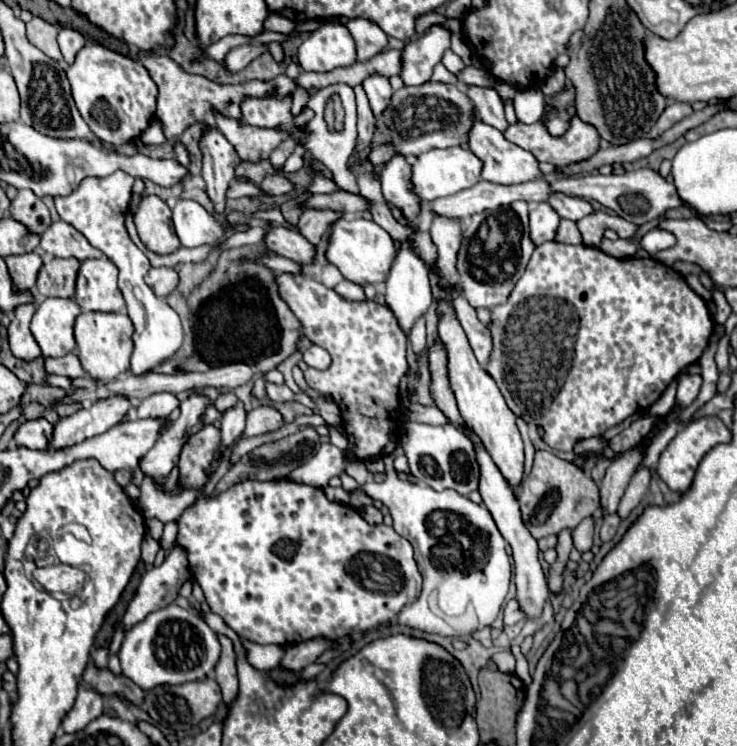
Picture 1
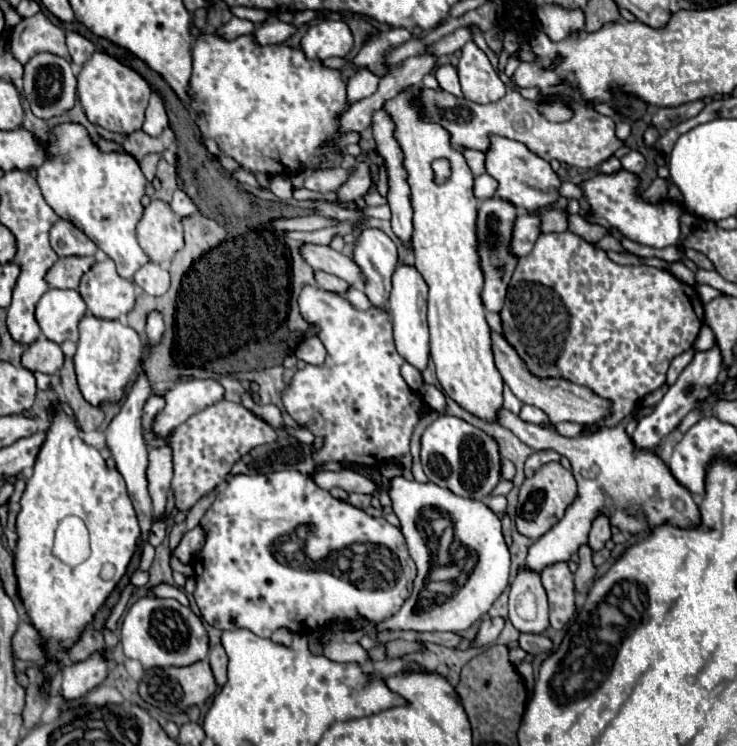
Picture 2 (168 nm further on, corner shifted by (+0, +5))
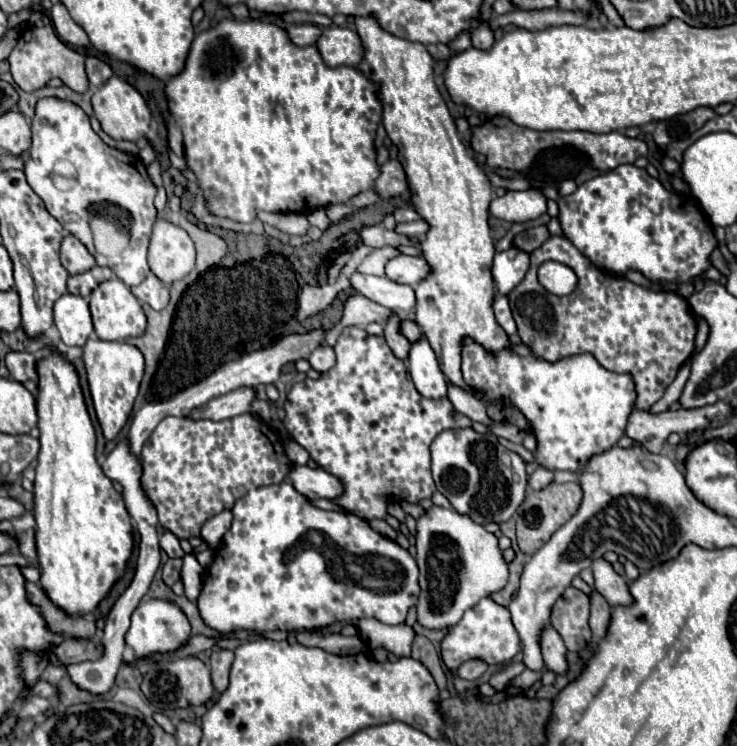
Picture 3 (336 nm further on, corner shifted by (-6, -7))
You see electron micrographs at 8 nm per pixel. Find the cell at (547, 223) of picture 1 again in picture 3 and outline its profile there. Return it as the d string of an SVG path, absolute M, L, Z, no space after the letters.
M509 248L507 252L495 254L493 262L493 280L497 286L497 292L507 296L525 276L529 270L529 254L521 252L517 248Z

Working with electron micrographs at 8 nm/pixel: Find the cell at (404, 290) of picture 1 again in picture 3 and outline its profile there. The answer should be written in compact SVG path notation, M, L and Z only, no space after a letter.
M421 338L419 342L411 344L411 354L407 360L411 380L417 388L417 392L425 398L443 398L447 396L447 382L439 368L439 362L435 358L435 352L431 350L427 338Z

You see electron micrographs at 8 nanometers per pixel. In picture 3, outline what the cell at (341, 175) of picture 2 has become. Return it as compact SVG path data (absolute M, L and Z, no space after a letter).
M369 190L369 192L361 192L359 196L355 196L355 198L353 198L353 204L359 206L359 208L363 208L363 206L371 206L371 204L375 204L377 200L379 200L379 194L373 192L373 190Z

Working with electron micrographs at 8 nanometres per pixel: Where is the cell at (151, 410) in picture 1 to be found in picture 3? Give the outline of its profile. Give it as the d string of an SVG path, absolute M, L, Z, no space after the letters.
M241 414L235 418L221 420L221 422L213 422L213 420L195 422L185 416L183 418L167 416L153 430L149 438L149 446L143 446L141 460L143 460L141 462L143 464L141 486L157 510L159 528L173 532L179 540L201 536L201 526L206 520L219 514L221 510L231 508L237 496L243 496L251 486L259 488L259 486L283 482L283 478L287 476L291 468L291 462L277 434L273 434L273 430L263 420L257 420L253 414Z

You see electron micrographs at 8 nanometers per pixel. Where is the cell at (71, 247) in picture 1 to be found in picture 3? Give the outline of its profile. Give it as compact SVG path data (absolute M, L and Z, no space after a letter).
M67 234L63 238L61 244L61 262L65 266L65 270L73 276L73 274L81 274L87 272L89 268L95 266L95 258L87 252L87 248L71 234Z

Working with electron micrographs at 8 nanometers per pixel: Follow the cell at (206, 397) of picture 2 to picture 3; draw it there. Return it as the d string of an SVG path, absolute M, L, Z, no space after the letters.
M239 388L237 392L229 392L229 396L219 396L217 400L211 400L207 406L195 408L191 412L191 418L209 418L209 420L225 420L239 414L245 414L251 410L251 402L257 398L257 392L253 388Z

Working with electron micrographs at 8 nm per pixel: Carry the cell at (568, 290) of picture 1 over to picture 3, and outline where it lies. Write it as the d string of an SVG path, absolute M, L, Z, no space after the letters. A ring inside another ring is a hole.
M561 236L549 238L543 246L533 250L529 258L531 266L523 282L509 294L511 312L523 344L531 346L535 356L549 362L591 352L603 368L633 374L637 408L649 410L673 382L679 366L693 354L697 324L687 300L675 292L651 292L627 278L595 268ZM545 260L557 260L577 274L579 284L569 296L553 296L537 282L537 268Z

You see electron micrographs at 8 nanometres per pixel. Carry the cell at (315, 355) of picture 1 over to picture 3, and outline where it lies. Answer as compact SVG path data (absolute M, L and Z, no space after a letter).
M319 346L317 350L313 350L313 354L309 356L309 364L317 370L317 372L327 372L329 368L333 368L335 364L335 352L331 346Z

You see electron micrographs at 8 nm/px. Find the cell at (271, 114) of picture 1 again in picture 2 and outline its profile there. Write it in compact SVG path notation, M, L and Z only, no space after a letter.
M203 34L197 38L195 42L195 48L193 48L193 76L191 76L191 96L193 96L193 102L189 104L191 112L193 114L199 114L203 112L201 118L197 118L197 124L201 128L201 134L203 138L213 138L219 148L229 154L231 158L235 158L247 172L265 172L265 174L295 174L303 168L315 168L319 166L319 162L331 154L333 150L321 150L319 146L327 140L329 134L335 134L337 130L337 112L343 112L345 110L345 82L339 74L339 70L327 70L321 66L321 62L317 60L307 60L305 54L301 50L295 50L295 48L289 48L285 44L277 44L277 46L257 46L253 36L241 36L233 42L227 42L215 34Z

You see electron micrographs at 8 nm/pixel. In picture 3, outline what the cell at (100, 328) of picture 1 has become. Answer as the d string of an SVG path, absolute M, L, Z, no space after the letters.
M95 336L87 340L83 346L87 380L91 388L91 398L95 404L95 412L107 440L113 440L121 428L127 424L129 414L133 410L135 396L139 392L139 382L143 378L143 356L141 352L127 342L103 342Z

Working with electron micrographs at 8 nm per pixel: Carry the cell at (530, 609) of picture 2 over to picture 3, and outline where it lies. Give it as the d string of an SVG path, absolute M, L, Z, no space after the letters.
M545 628L541 636L541 652L545 658L547 670L555 674L565 674L569 670L567 662L567 648L561 640L561 636L553 628Z

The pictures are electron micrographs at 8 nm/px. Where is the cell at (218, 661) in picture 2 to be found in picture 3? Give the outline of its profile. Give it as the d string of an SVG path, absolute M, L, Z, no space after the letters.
M215 650L211 654L211 680L217 692L225 692L229 686L229 670L233 664L231 650Z

